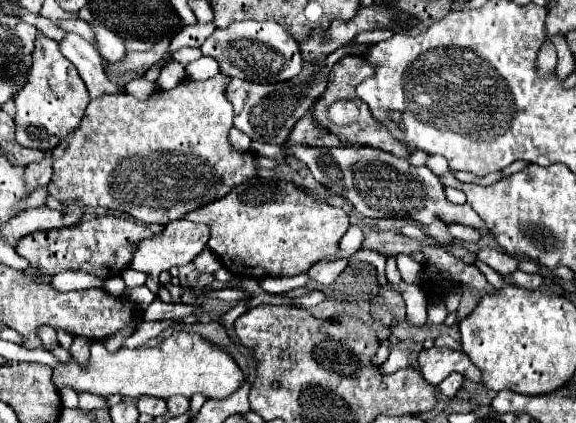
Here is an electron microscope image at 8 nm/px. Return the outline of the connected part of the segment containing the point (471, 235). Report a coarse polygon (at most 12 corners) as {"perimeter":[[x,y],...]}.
{"perimeter":[[447,224],[453,238],[463,242],[479,242],[479,230],[461,224]]}

